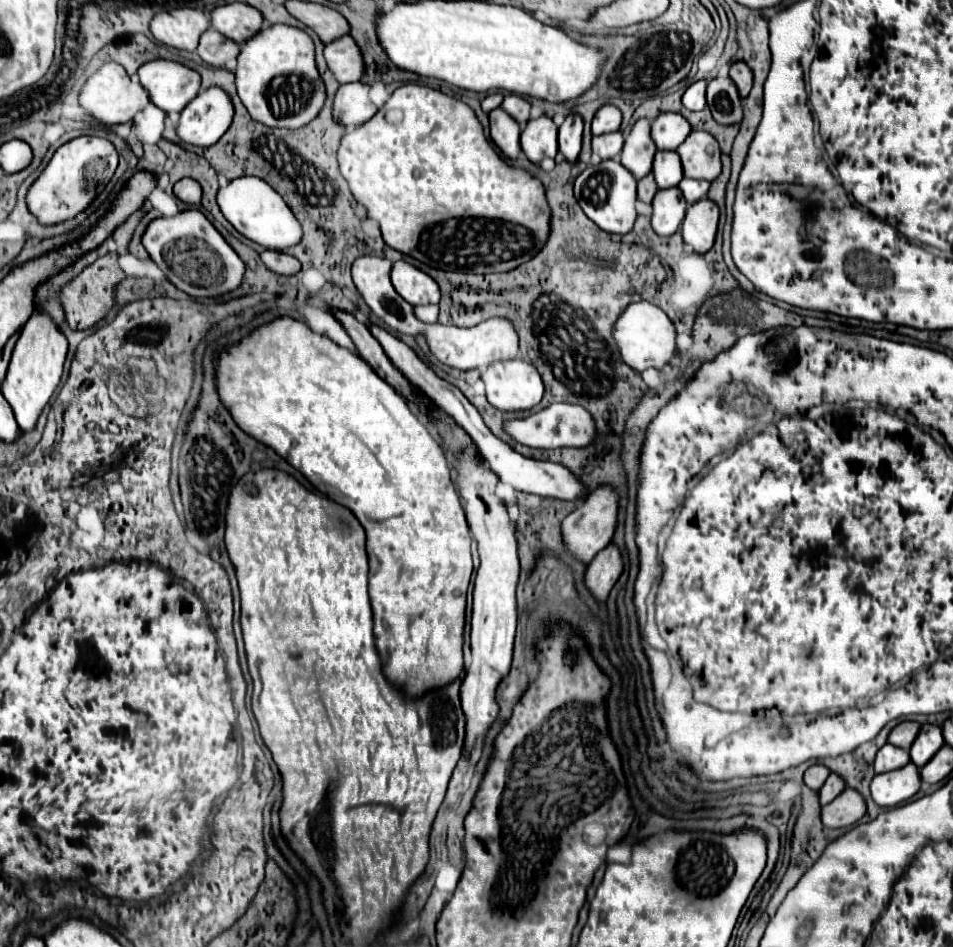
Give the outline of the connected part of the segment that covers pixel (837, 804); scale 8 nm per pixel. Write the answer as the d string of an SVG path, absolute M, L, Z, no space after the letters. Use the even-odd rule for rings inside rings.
M845 789L839 797L827 803L821 811L823 825L827 827L849 827L865 815L865 799L855 789Z

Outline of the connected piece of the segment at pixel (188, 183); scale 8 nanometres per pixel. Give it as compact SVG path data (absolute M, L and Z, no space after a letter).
M181 179L175 183L175 195L189 205L199 205L201 203L201 185L193 179Z

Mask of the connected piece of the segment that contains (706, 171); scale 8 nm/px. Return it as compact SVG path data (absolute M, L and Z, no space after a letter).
M693 131L679 147L677 153L683 163L685 177L713 181L721 173L721 149L709 133Z

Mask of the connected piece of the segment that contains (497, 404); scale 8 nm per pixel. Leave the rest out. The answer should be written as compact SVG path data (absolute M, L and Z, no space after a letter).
M519 359L497 361L489 365L485 371L481 371L481 379L487 387L487 401L499 411L527 411L539 405L543 397L543 381L537 369L531 363L525 363Z

